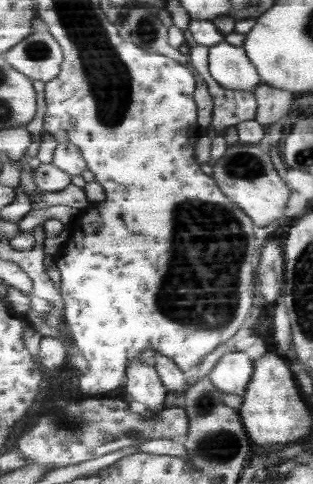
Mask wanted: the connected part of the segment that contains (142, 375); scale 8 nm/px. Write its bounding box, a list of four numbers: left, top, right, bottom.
[124,360,170,415]

